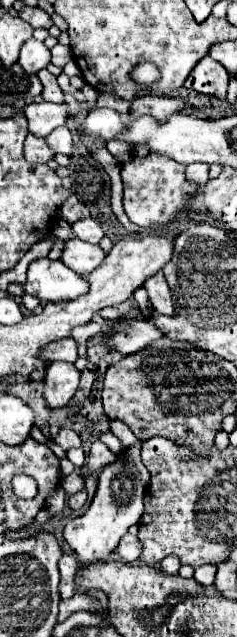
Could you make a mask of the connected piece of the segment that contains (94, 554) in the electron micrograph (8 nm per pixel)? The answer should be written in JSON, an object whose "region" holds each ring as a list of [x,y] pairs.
{"region":[[[123,451],[113,463],[103,467],[103,471],[99,473],[97,493],[89,509],[81,517],[73,517],[67,521],[63,537],[83,565],[101,561],[107,555],[111,555],[117,549],[119,539],[129,531],[129,527],[139,523],[139,517],[143,515],[143,493],[145,493],[139,475],[141,473],[137,471],[135,463],[129,461]]]}

